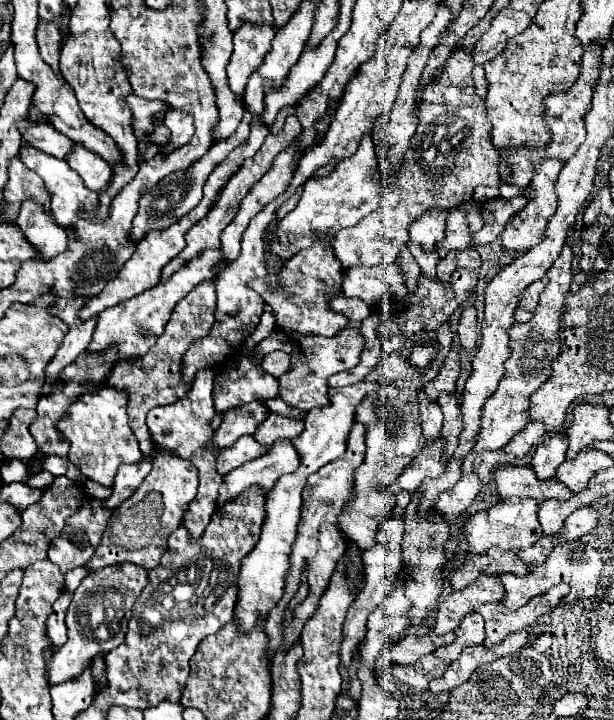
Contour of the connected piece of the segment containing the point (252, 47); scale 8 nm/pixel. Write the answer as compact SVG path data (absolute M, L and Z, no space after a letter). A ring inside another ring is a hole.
M244 22L234 32L234 54L228 64L228 82L238 98L242 98L250 74L262 66L266 54L272 48L274 36L276 30L270 24Z

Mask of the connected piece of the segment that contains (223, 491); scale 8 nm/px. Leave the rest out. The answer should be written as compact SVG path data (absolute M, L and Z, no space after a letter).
M278 442L270 452L260 456L258 460L246 462L234 472L226 474L222 486L218 488L216 506L222 508L226 502L242 496L250 486L260 486L264 492L272 490L276 480L284 474L290 474L298 468L298 452L292 442Z

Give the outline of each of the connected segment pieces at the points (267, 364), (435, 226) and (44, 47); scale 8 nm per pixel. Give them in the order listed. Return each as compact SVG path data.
M274 352L274 356L268 356L262 362L262 368L272 374L274 378L280 378L282 374L286 374L290 370L290 356L282 354L282 352Z
M434 210L426 212L418 220L414 220L414 224L410 224L408 248L416 258L416 262L420 264L422 274L430 278L436 278L436 264L438 264L436 244L444 238L446 218L448 210Z
M54 20L54 24L40 24L38 26L38 34L36 34L38 46L40 46L40 56L46 64L50 64L50 68L54 68L54 72L60 74L58 70L58 58L60 58L60 36L58 36L58 20Z

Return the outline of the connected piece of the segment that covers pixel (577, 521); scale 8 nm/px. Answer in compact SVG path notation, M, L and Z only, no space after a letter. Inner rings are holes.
M582 507L573 512L564 522L563 530L557 535L562 538L563 532L567 532L567 540L577 540L586 534L591 533L598 523L598 512L593 507Z

